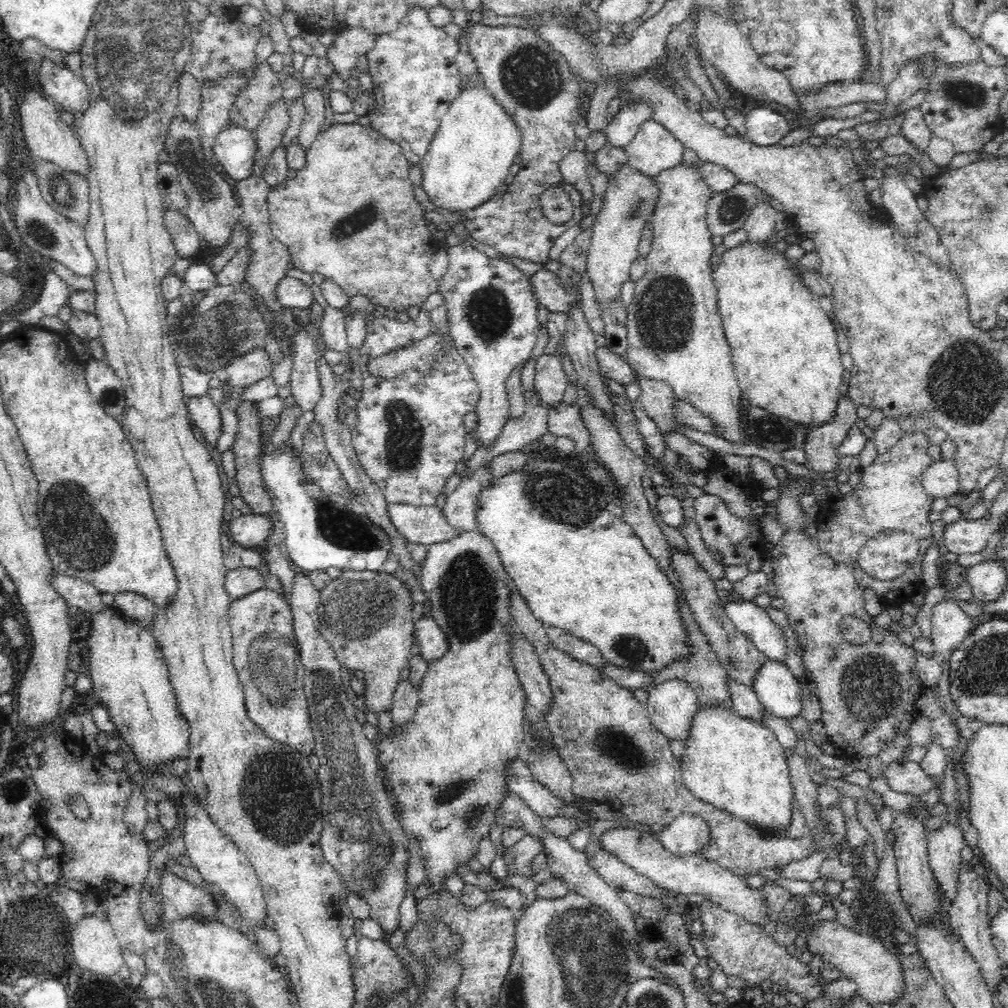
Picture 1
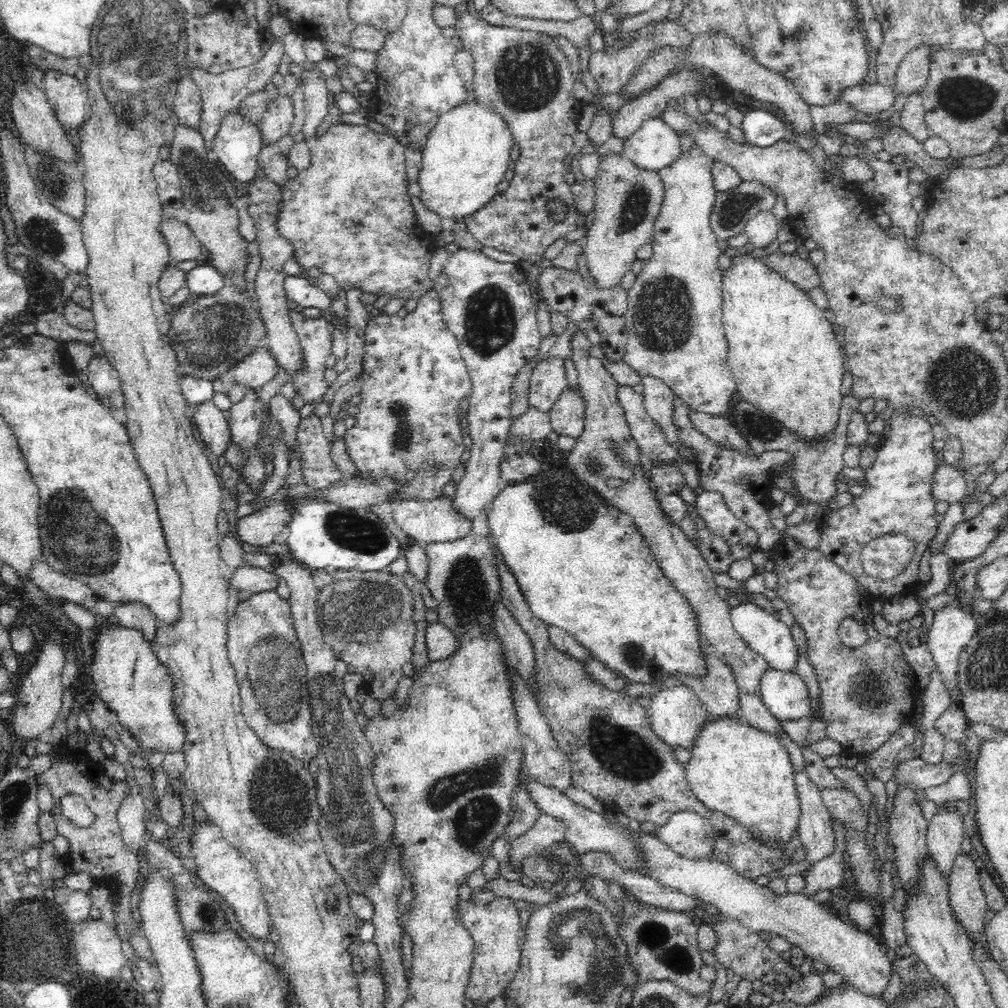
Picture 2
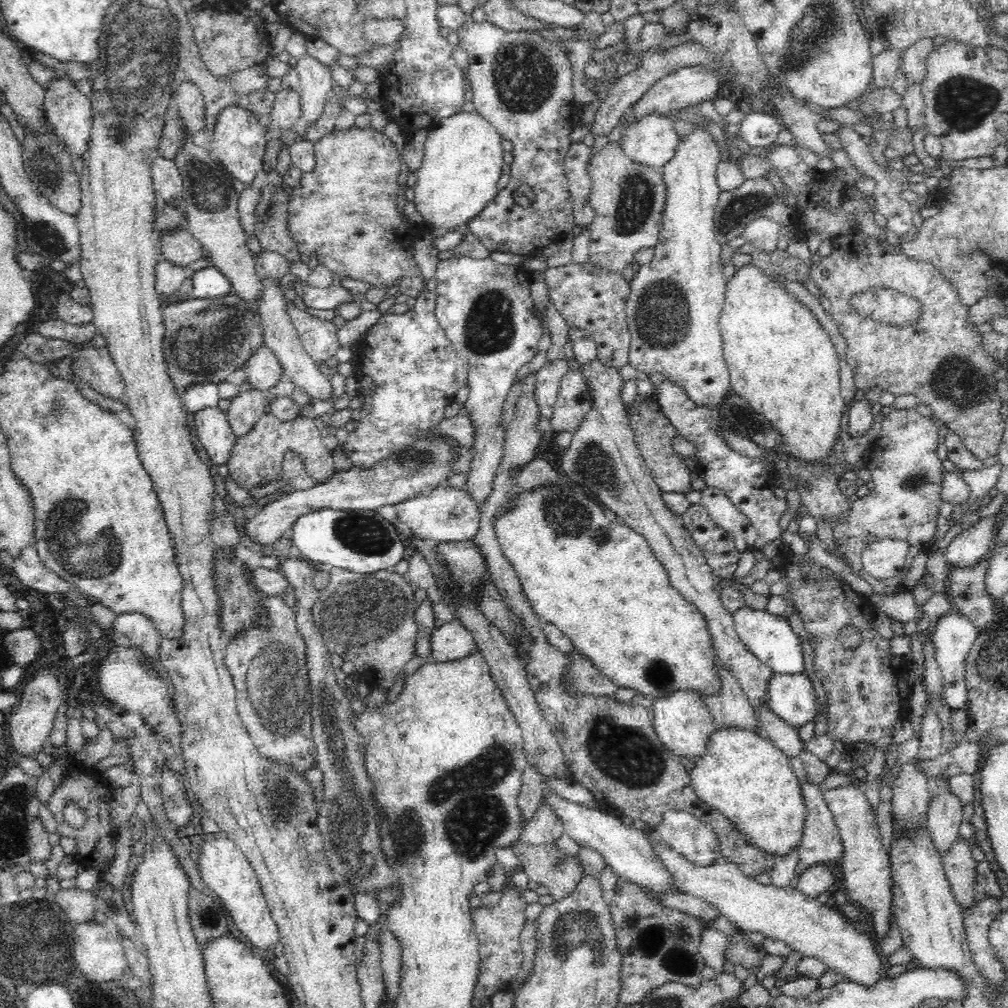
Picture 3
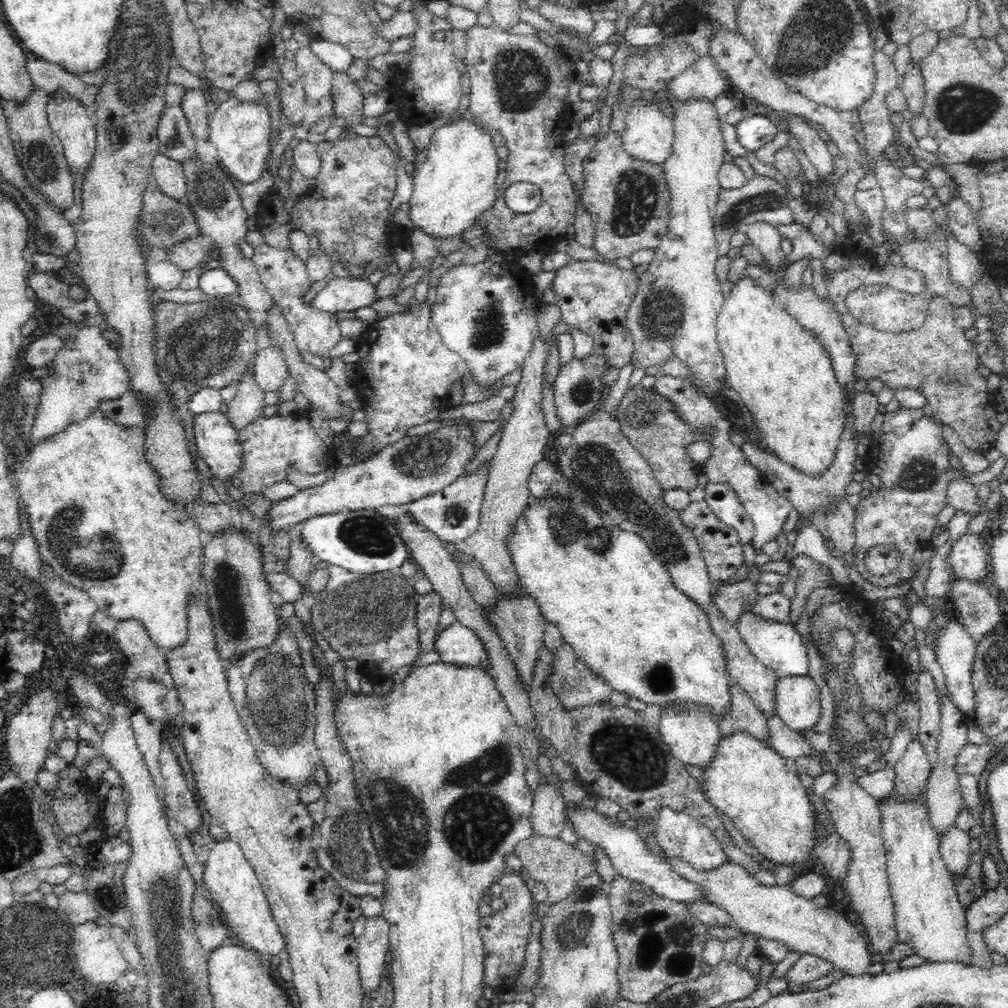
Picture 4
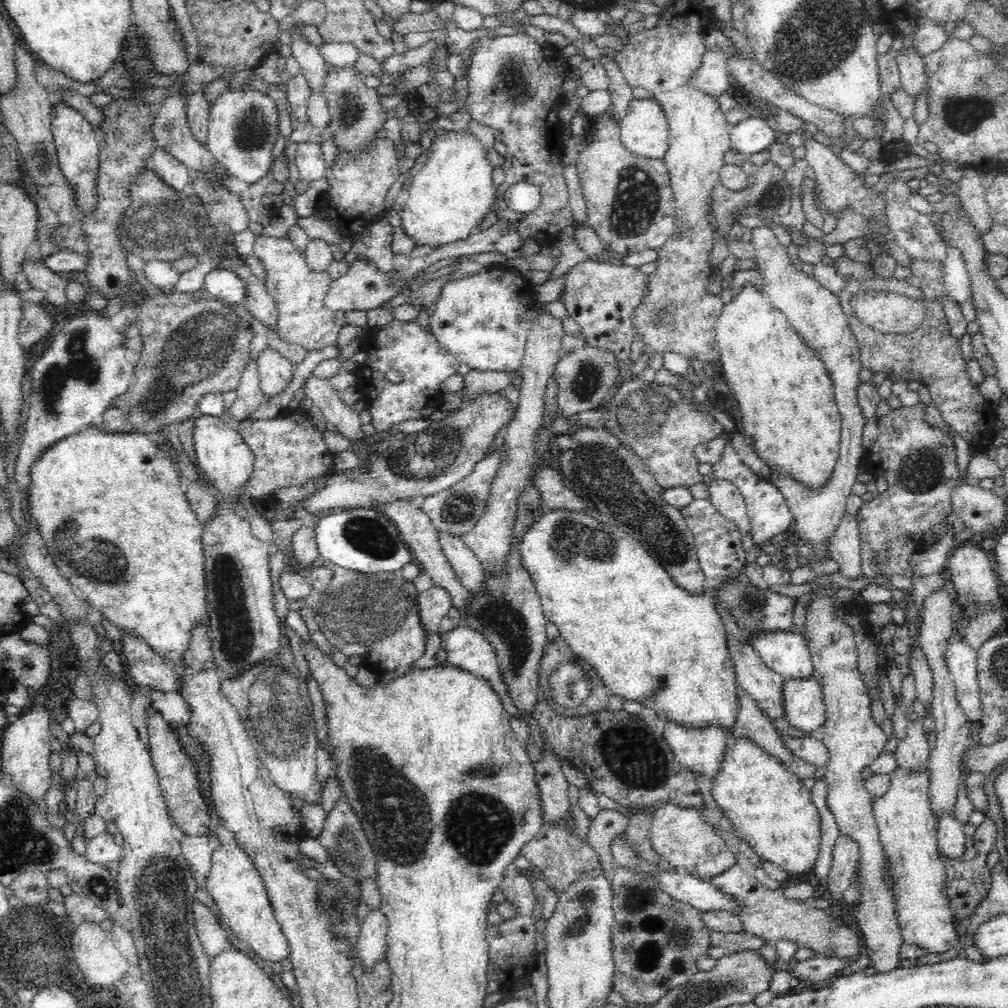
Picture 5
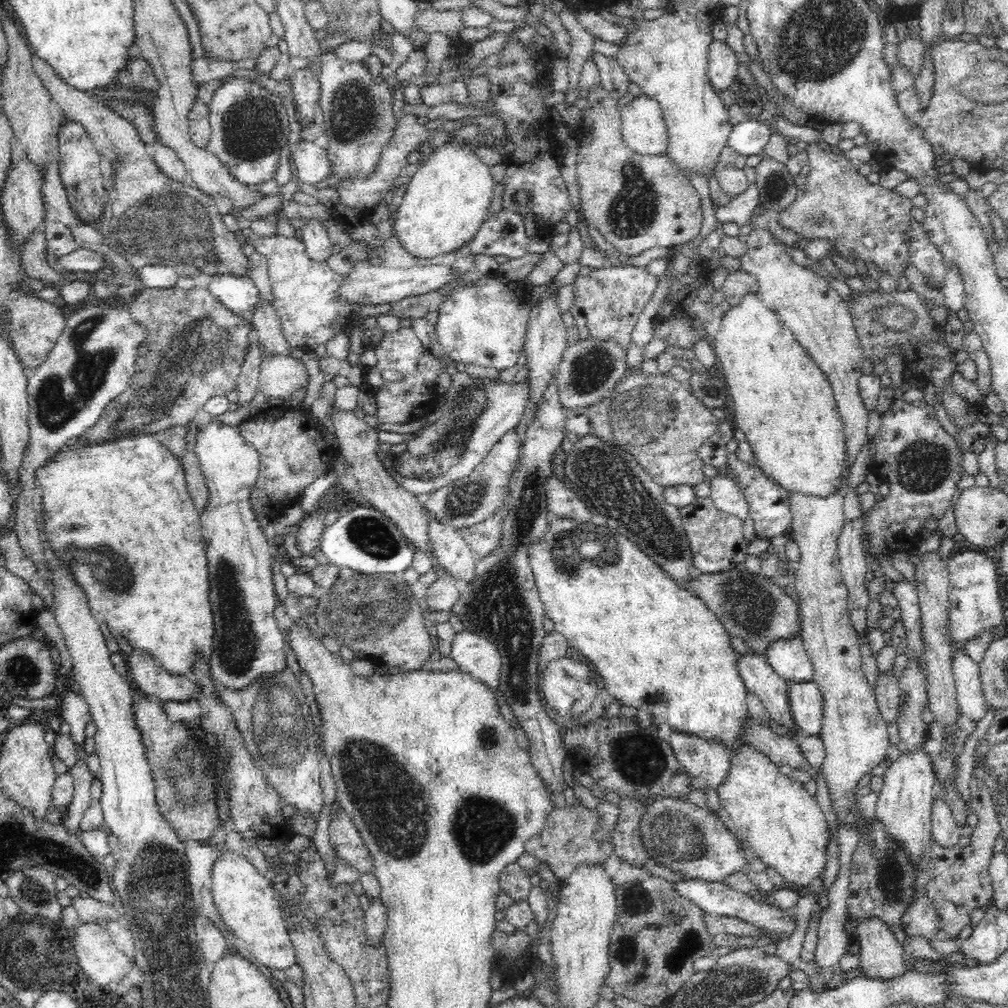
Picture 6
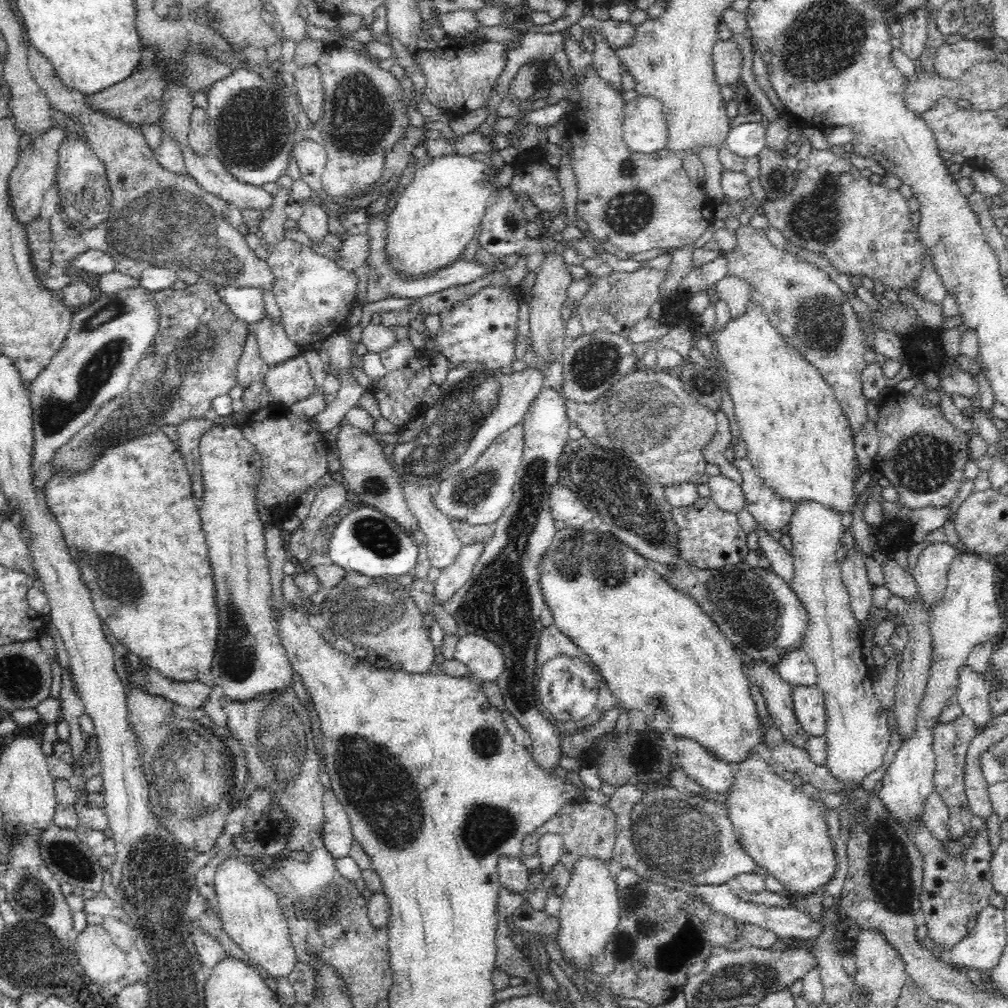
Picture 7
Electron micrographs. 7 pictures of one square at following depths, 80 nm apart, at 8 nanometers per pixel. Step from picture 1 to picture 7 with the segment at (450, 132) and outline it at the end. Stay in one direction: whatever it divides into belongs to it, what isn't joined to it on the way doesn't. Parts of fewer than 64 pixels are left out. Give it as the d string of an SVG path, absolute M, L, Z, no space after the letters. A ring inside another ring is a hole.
M459 153L434 157L426 166L419 166L416 176L386 217L386 252L396 264L396 270L406 276L423 276L434 271L436 274L450 267L450 262L456 262L481 226L494 192L494 177L491 166Z

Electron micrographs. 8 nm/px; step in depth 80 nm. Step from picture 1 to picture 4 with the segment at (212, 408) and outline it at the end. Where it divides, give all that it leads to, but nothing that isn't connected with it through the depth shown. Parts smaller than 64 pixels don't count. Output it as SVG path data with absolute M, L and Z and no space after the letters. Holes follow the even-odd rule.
M208 412L193 419L198 454L210 466L216 478L230 480L232 474L243 470L243 449L239 432L222 412Z

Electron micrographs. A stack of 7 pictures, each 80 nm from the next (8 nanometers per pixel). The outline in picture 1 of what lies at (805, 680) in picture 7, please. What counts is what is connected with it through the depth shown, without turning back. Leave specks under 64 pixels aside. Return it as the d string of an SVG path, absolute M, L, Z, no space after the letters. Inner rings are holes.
M734 600L727 603L727 615L766 658L785 664L788 651L786 635L768 617L764 608L753 601Z

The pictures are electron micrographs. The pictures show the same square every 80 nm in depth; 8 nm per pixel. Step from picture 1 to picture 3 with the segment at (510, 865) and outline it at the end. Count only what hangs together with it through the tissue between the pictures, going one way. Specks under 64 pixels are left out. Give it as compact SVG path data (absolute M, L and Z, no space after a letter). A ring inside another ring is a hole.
M540 800L540 806L536 808L534 816L528 820L523 828L523 834L515 844L526 843L528 845L550 845L565 833L564 823L555 813L547 800Z

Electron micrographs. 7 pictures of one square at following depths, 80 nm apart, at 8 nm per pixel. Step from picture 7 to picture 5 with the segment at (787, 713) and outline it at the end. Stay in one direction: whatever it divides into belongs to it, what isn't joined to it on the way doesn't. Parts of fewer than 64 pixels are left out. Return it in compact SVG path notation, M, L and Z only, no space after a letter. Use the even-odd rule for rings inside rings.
M727 634L728 649L731 650L731 659L738 680L738 688L752 697L757 707L771 720L781 719L785 722L783 707L783 678L763 663L760 656L756 655L751 645L743 645L740 639Z

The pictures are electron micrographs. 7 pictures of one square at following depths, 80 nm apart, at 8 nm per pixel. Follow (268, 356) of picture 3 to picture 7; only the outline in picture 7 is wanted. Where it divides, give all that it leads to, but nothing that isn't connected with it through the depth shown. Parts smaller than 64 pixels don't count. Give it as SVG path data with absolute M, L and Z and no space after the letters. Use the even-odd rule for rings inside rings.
M300 354L274 368L265 367L264 372L264 387L282 405L290 407L315 394L315 382L308 363Z

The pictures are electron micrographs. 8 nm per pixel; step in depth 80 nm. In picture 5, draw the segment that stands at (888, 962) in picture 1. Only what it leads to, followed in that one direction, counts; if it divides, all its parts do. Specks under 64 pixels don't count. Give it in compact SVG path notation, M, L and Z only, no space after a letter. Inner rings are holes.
M740 866L730 868L716 879L705 880L720 892L738 899L740 910L735 916L742 921L744 931L756 934L767 940L770 945L778 940L794 940L799 947L808 948L817 956L831 952L831 956L856 962L860 958L860 935L846 926L839 924L827 909L818 910L810 901L795 902L785 898L783 887L769 890L765 888L754 876L750 876Z

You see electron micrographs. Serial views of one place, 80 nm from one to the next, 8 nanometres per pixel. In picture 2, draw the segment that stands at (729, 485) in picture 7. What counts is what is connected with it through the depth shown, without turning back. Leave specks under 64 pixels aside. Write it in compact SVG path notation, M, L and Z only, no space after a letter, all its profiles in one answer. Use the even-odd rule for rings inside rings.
M704 490L697 496L694 505L708 530L727 541L734 560L749 558L753 552L760 550L758 533L732 514L720 492Z

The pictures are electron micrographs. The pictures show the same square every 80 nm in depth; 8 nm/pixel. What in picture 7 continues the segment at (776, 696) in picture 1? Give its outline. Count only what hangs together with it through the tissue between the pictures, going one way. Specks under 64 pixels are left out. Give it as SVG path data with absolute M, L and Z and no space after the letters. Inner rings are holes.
M817 683L810 686L793 686L793 709L809 736L824 736L827 728L825 696Z

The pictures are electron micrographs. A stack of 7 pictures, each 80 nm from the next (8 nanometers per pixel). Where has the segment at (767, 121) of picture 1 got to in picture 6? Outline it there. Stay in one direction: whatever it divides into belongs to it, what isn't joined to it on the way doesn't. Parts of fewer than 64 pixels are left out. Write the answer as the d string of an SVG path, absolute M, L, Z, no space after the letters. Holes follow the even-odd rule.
M747 117L746 121L740 122L732 127L727 146L733 148L738 154L754 156L762 154L764 146L768 144L774 129L767 124Z

